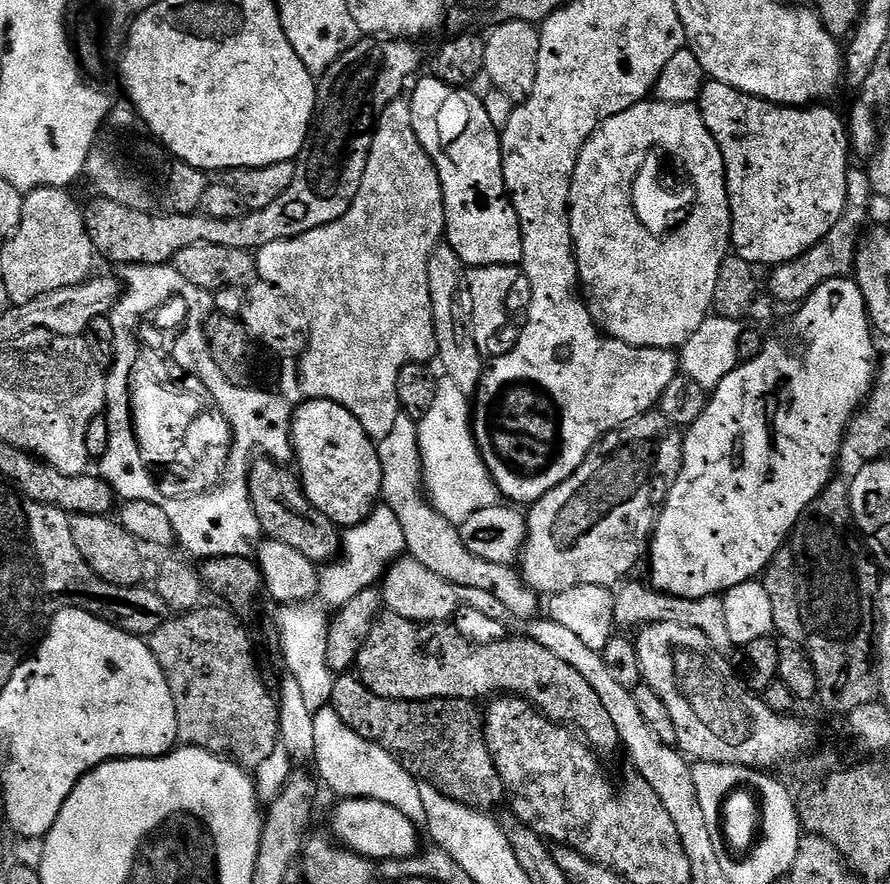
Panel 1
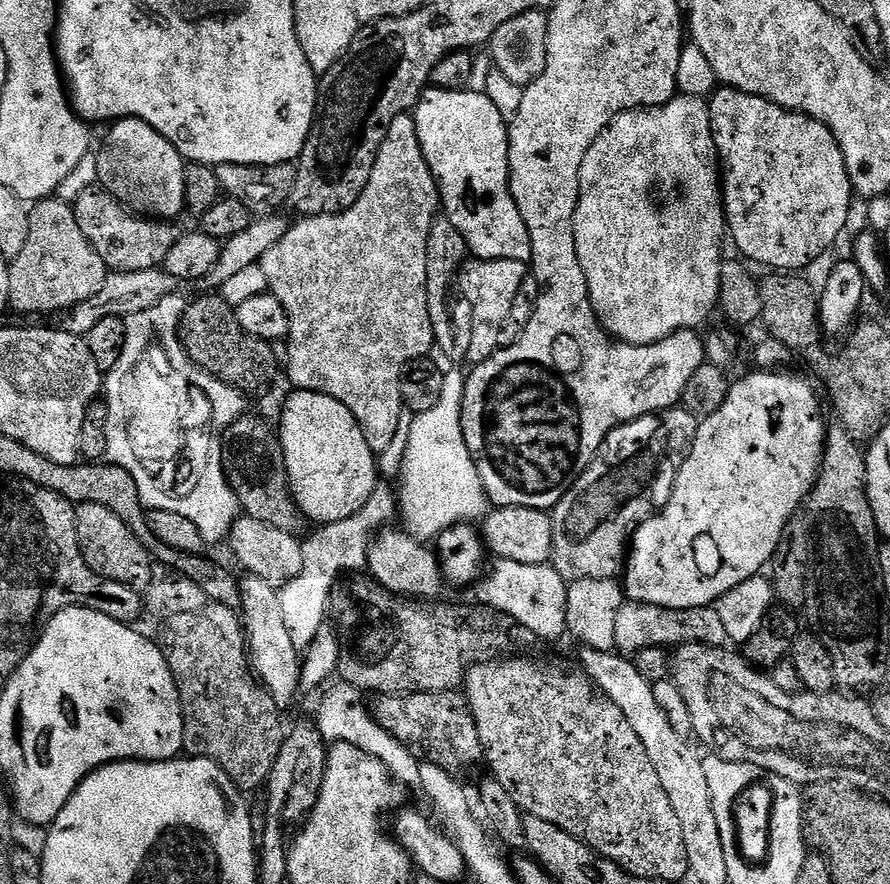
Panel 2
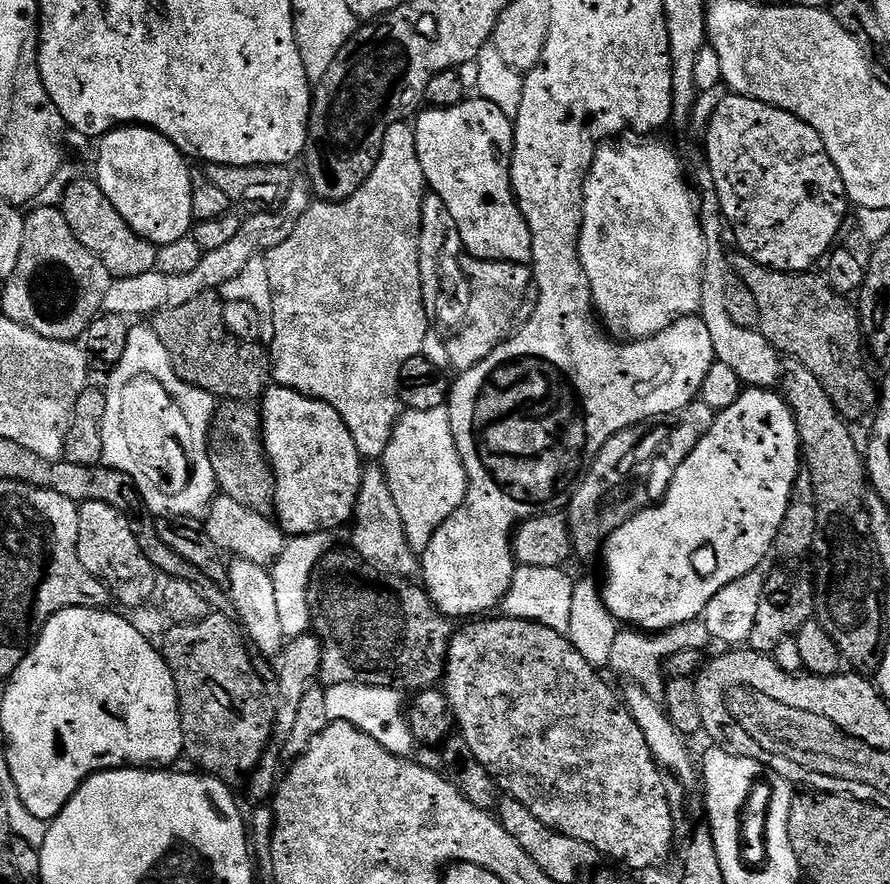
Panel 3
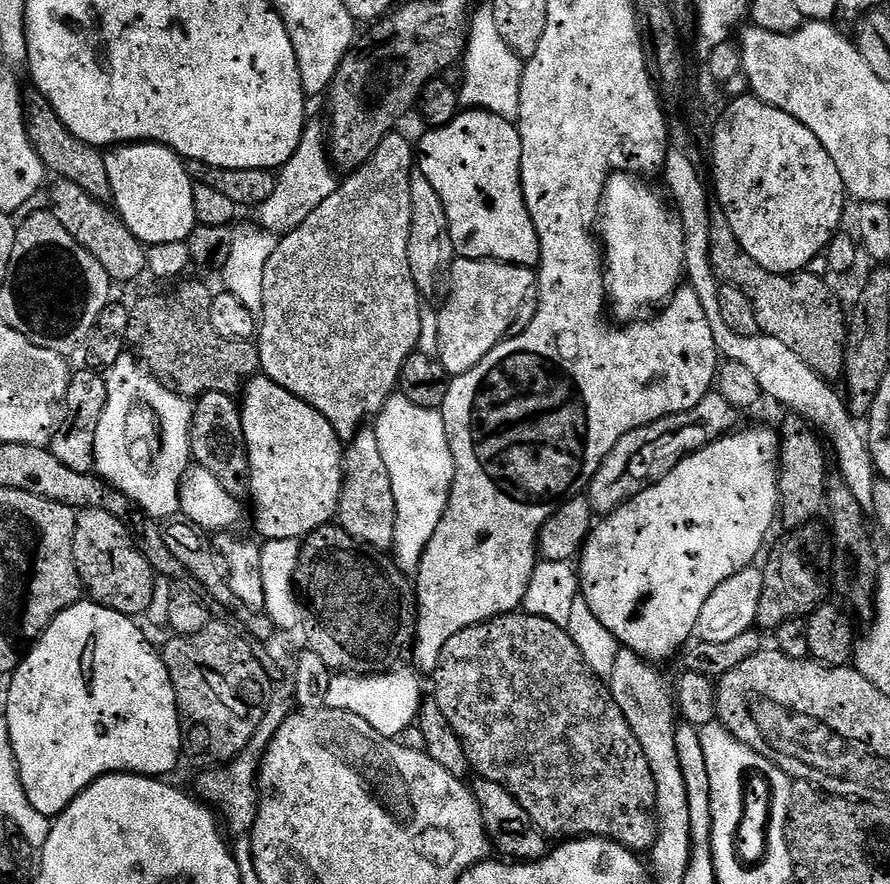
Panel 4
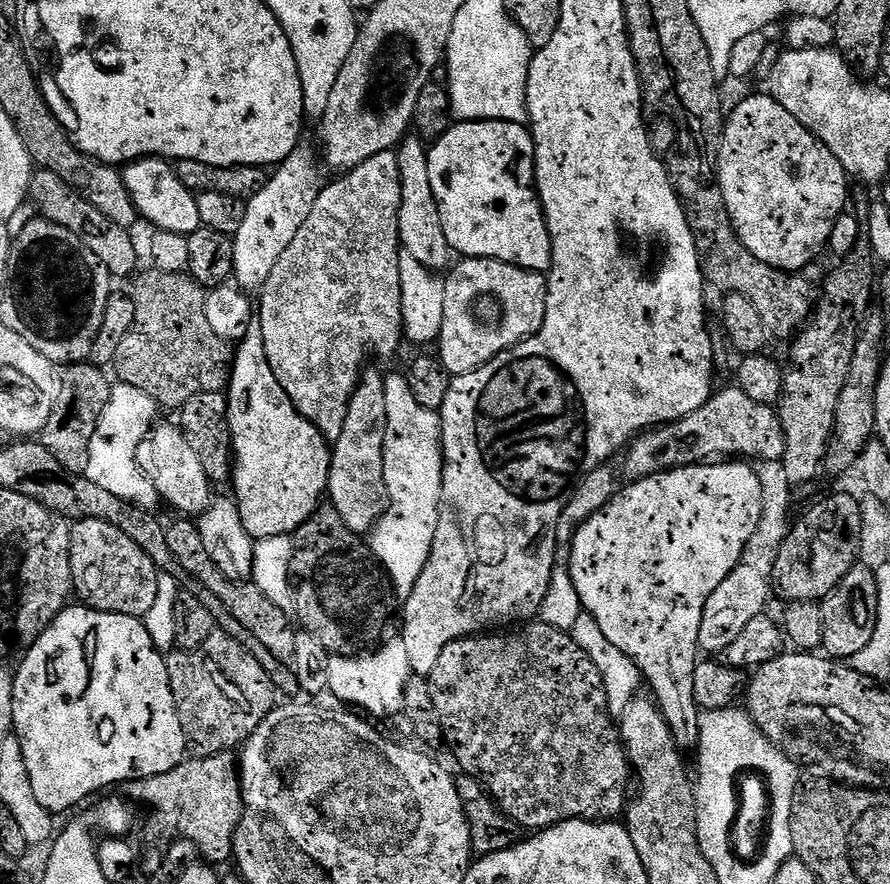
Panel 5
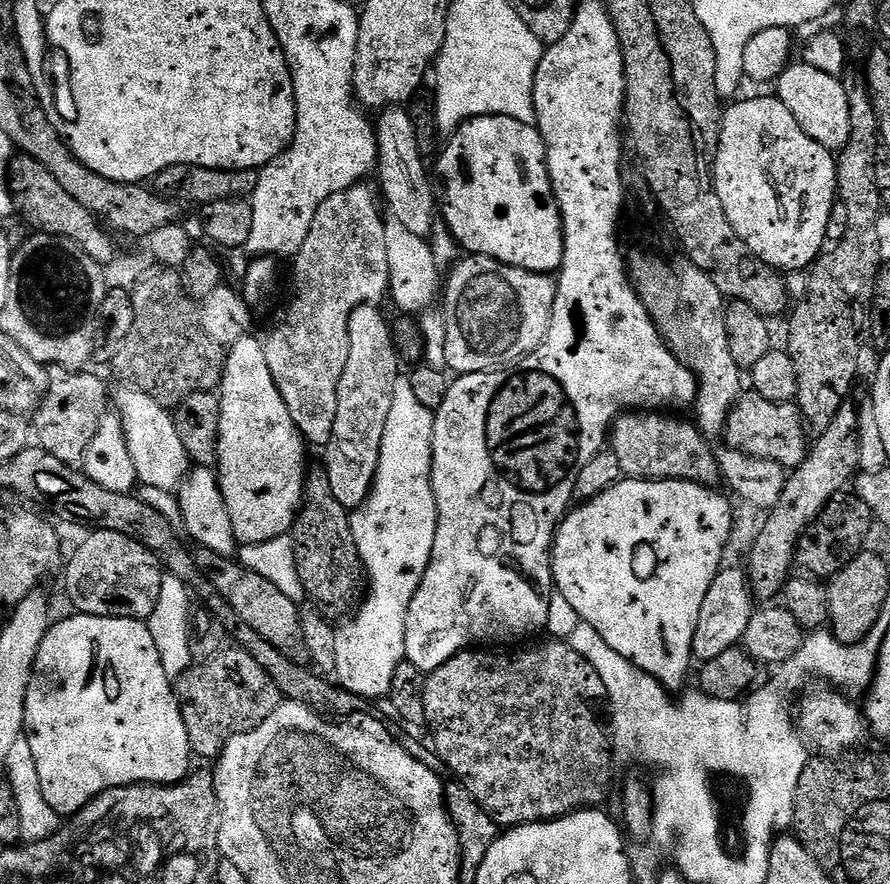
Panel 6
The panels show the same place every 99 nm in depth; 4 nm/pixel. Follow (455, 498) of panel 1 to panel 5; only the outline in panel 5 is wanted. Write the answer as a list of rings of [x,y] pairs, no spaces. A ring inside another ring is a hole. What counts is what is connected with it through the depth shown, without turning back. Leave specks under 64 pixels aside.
[[[385,375],[386,386],[386,442],[384,443],[384,481],[388,491],[388,509],[370,533],[370,547],[387,579],[401,597],[406,598],[418,582],[422,570],[432,553],[434,534],[438,530],[442,503],[442,474],[444,473],[444,448],[440,445],[440,417],[426,410],[410,394],[407,375]]]

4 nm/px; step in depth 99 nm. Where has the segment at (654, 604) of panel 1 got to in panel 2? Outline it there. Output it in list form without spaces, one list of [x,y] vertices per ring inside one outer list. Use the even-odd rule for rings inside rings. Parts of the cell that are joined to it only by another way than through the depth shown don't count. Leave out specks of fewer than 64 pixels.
[[[626,602],[618,610],[618,619],[614,625],[614,642],[621,653],[635,654],[644,648],[668,650],[682,644],[706,644],[710,648],[723,648],[729,643],[729,638],[726,626],[722,626],[722,618],[718,618],[715,607],[674,610]]]

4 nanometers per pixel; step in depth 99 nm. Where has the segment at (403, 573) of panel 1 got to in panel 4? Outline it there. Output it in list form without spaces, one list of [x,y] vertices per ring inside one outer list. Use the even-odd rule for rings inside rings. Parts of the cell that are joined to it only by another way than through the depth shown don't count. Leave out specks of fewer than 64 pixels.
[[[365,426],[344,450],[344,489],[340,495],[338,523],[345,528],[359,544],[369,549],[391,549],[395,545],[396,507],[394,486],[390,486],[390,474],[378,438],[371,427]]]

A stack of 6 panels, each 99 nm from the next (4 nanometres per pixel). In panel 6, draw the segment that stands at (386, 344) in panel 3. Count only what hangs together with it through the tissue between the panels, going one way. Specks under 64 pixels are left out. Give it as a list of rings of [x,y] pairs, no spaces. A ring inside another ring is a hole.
[[[361,182],[326,198],[326,202],[318,206],[314,222],[310,222],[306,242],[302,242],[291,261],[292,297],[284,308],[284,317],[277,322],[276,329],[262,340],[266,366],[270,366],[270,378],[274,378],[278,394],[282,394],[282,402],[286,402],[290,418],[294,418],[294,426],[298,426],[311,447],[313,444],[320,450],[327,449],[332,441],[334,418],[338,410],[338,382],[342,378],[342,370],[346,368],[346,358],[350,358],[350,314],[358,306],[380,302],[390,292],[390,262],[386,258],[384,229],[386,216],[377,189],[373,185],[372,188],[368,182]]]

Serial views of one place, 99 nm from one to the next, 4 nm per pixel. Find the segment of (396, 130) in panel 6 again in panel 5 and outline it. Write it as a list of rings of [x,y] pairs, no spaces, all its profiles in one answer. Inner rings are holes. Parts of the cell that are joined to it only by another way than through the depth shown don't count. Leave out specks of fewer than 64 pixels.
[[[419,138],[405,139],[399,145],[396,157],[402,182],[402,206],[398,216],[401,249],[432,272],[443,273],[449,267],[448,259],[453,259],[454,253],[446,242],[446,230],[442,230],[442,214],[438,214],[440,204],[434,198],[434,186],[430,186],[430,166],[425,141]]]

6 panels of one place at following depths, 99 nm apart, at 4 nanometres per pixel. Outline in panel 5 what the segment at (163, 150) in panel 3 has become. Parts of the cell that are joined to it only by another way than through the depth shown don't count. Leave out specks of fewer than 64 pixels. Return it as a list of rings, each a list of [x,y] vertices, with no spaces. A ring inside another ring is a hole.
[[[161,157],[136,160],[123,169],[122,175],[127,189],[130,190],[132,204],[135,206],[137,213],[143,219],[153,223],[159,231],[187,236],[190,233],[196,233],[201,228],[201,215],[198,211],[195,193],[189,191],[185,184],[181,182],[176,174],[175,167],[169,161]]]

